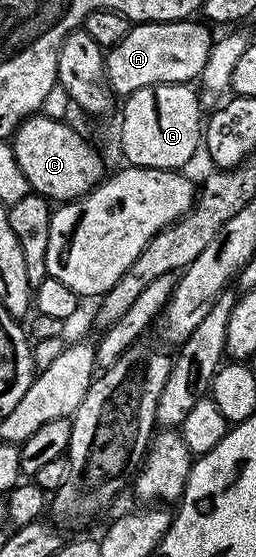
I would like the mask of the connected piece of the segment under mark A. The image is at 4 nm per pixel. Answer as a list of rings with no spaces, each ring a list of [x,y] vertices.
[[[187,18],[176,23],[137,23],[130,26],[127,37],[108,48],[105,57],[105,76],[114,92],[124,97],[135,89],[156,83],[192,84],[200,76],[203,65],[207,65],[207,57],[215,42],[204,22],[193,22],[192,18]]]

